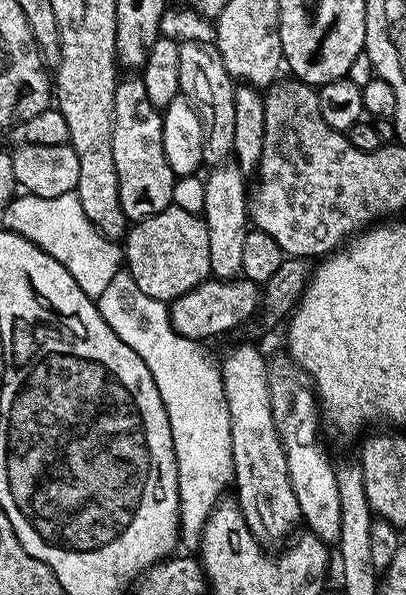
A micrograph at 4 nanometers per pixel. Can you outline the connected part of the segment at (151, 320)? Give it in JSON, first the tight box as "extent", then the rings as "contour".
{"extent":[96,272,234,550],"contour":[[[118,272],[116,278],[108,282],[104,294],[96,297],[96,303],[104,322],[112,326],[120,342],[140,354],[144,366],[148,366],[148,374],[152,374],[152,382],[156,382],[156,390],[160,390],[172,426],[178,463],[180,544],[186,550],[197,549],[212,510],[223,499],[225,492],[222,491],[231,487],[234,478],[232,426],[219,365],[210,361],[199,341],[184,338],[174,329],[169,307],[161,300],[148,298],[129,272]]]}

